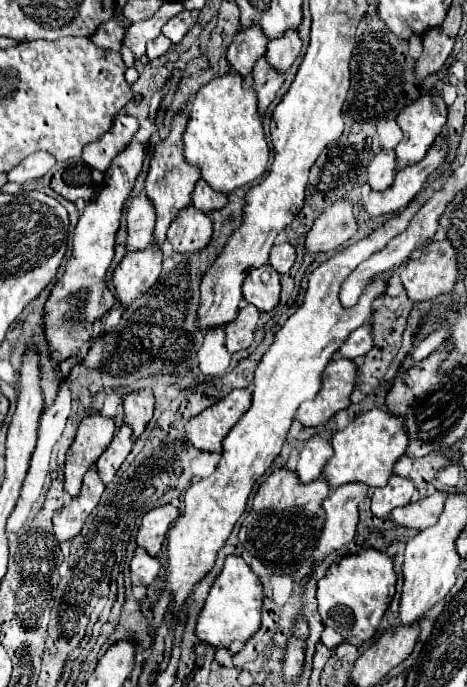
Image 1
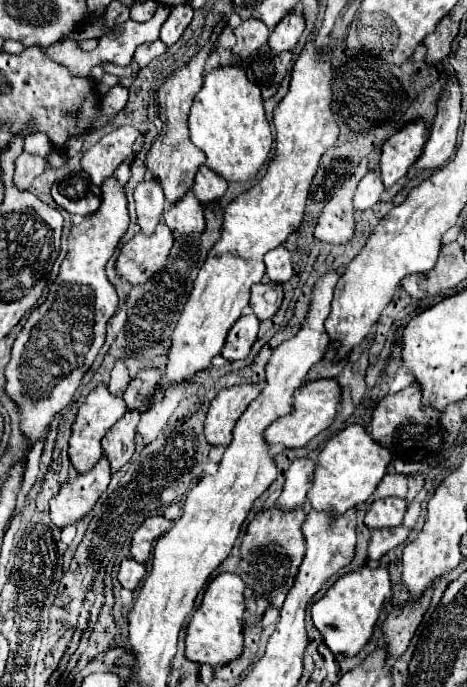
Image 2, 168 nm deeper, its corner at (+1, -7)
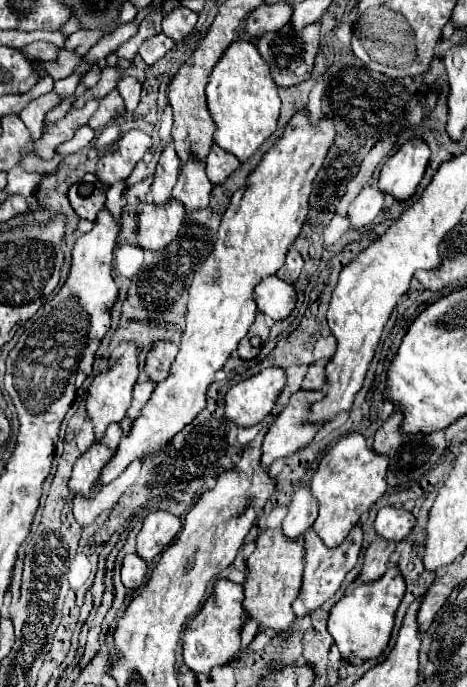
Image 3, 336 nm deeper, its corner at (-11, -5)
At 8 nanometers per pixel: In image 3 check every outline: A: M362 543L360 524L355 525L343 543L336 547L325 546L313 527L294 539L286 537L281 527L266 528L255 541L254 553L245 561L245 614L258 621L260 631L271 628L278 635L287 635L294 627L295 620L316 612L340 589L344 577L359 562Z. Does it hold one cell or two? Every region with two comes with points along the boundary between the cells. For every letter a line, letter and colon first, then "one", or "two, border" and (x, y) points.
A: two, border (303, 536), (303, 573), (298, 593), (290, 605), (295, 619)

